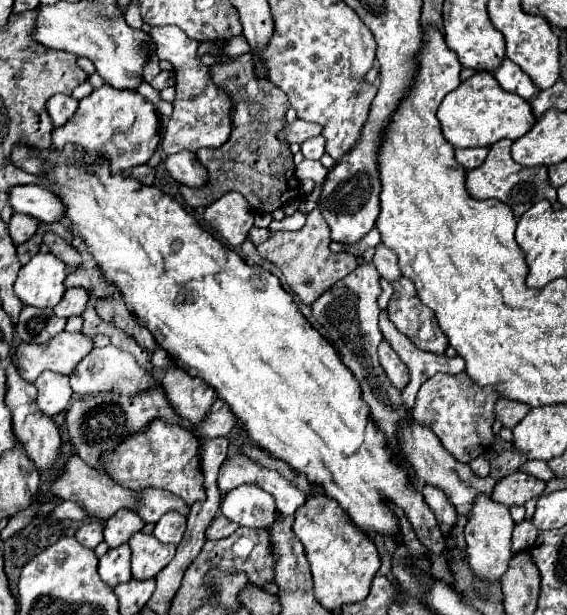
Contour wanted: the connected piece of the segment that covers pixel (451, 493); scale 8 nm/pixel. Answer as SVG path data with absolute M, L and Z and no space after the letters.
M412 419L404 425L404 429L398 433L398 437L400 437L400 443L404 447L404 455L408 455L408 463L416 471L416 485L418 487L432 485L432 487L444 491L444 495L454 505L458 515L470 517L472 503L476 501L476 497L480 493L490 497L496 481L492 477L484 477L484 479L476 477L466 463L458 463L456 459L452 459L452 455L448 455L448 451L444 451L444 447L440 447L440 441L436 439L436 435L432 435L432 431L428 431L428 427L420 427L420 423L416 423Z

